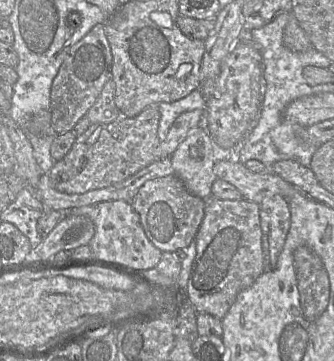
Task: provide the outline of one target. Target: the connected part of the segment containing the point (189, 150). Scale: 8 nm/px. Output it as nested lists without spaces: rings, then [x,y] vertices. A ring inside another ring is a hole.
[[[204,128],[193,130],[170,156],[173,172],[195,196],[211,196],[213,182],[217,179],[213,167],[217,149]]]

